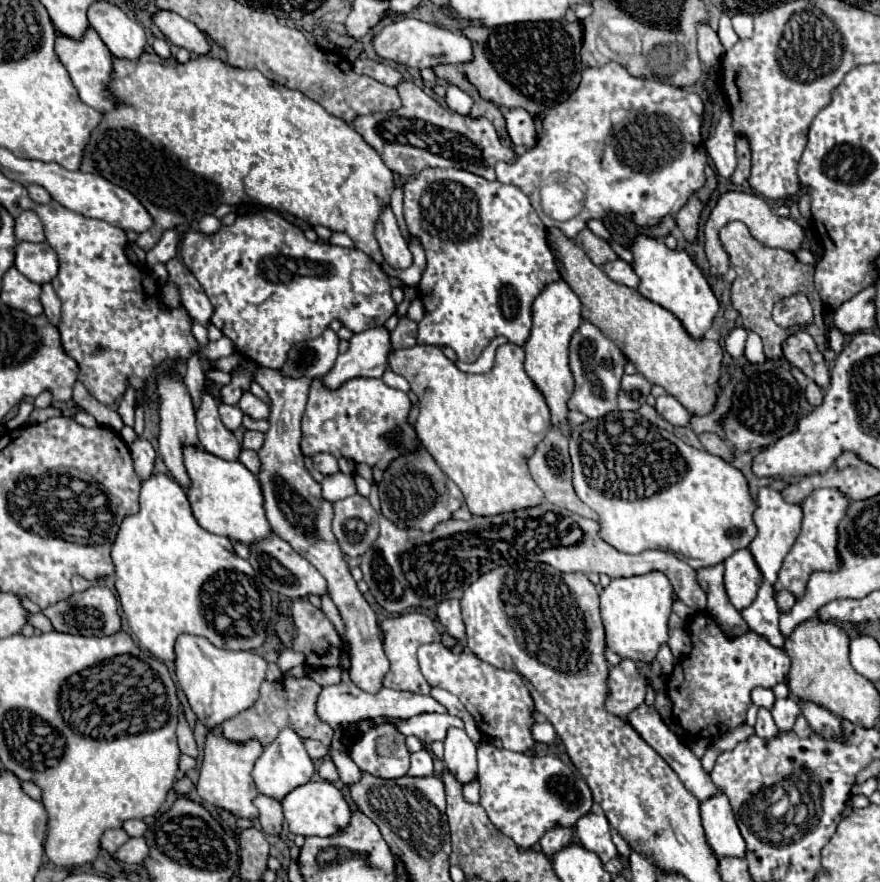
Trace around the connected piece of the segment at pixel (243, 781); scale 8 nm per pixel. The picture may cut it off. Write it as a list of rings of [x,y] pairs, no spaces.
[[[207,734],[207,744],[205,744],[205,756],[203,756],[203,764],[201,764],[201,776],[197,782],[197,792],[199,796],[213,804],[219,806],[223,810],[229,810],[231,814],[239,816],[239,818],[257,818],[257,810],[253,806],[253,800],[257,798],[257,788],[255,782],[251,778],[251,770],[255,760],[259,758],[259,754],[263,752],[263,746],[257,740],[249,740],[247,744],[239,746],[233,744],[229,740],[225,740],[221,734]]]

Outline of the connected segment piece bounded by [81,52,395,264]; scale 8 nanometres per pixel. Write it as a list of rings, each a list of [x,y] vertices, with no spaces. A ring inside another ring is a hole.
[[[145,52],[137,62],[129,62],[129,60],[119,60],[115,58],[115,68],[113,68],[113,82],[111,82],[111,92],[123,102],[119,104],[113,112],[103,114],[103,120],[99,124],[97,130],[93,130],[91,140],[85,148],[83,154],[83,164],[81,170],[83,172],[91,172],[91,174],[101,174],[105,176],[109,182],[119,184],[123,188],[127,188],[133,196],[137,196],[141,200],[141,204],[149,210],[149,214],[153,216],[155,224],[153,228],[149,228],[147,232],[139,234],[137,238],[137,246],[143,248],[145,252],[149,252],[161,238],[161,234],[169,228],[179,228],[179,226],[189,226],[193,228],[201,216],[205,214],[213,214],[217,210],[217,206],[221,204],[243,204],[243,194],[251,200],[255,200],[261,206],[267,206],[271,210],[277,212],[287,212],[295,218],[301,218],[305,222],[309,222],[311,226],[325,226],[329,230],[335,232],[345,232],[357,250],[363,250],[371,260],[375,260],[377,264],[383,264],[383,254],[379,250],[379,244],[375,240],[375,222],[379,220],[381,212],[385,210],[385,206],[391,202],[391,192],[395,190],[395,182],[393,182],[393,172],[385,166],[385,162],[381,160],[381,156],[377,154],[377,150],[373,146],[369,146],[347,122],[343,122],[341,118],[335,118],[333,114],[329,114],[327,110],[323,110],[323,106],[319,106],[315,100],[307,98],[305,94],[285,88],[281,84],[275,84],[271,80],[267,80],[261,72],[257,70],[239,70],[239,68],[231,68],[227,64],[223,64],[221,60],[215,60],[211,56],[199,56],[189,60],[187,64],[177,64],[175,58],[169,60],[161,60],[157,54],[153,52]]]

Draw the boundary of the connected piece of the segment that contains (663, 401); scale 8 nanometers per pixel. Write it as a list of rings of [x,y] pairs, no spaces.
[[[669,394],[659,396],[655,408],[657,408],[657,412],[659,412],[667,422],[671,422],[673,426],[687,426],[687,424],[689,424],[691,414],[683,408],[683,404],[681,404],[679,400],[675,400],[675,398],[669,396]]]

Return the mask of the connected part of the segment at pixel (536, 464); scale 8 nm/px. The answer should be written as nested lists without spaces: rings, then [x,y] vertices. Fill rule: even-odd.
[[[551,428],[545,436],[545,440],[537,446],[535,454],[529,458],[529,472],[533,476],[533,480],[537,482],[537,486],[545,492],[545,498],[547,502],[559,506],[559,508],[567,508],[579,516],[585,516],[585,518],[591,518],[591,520],[597,520],[599,516],[589,508],[585,506],[575,490],[573,490],[573,478],[571,478],[571,458],[569,458],[569,450],[567,450],[567,438],[557,430],[557,428]]]

